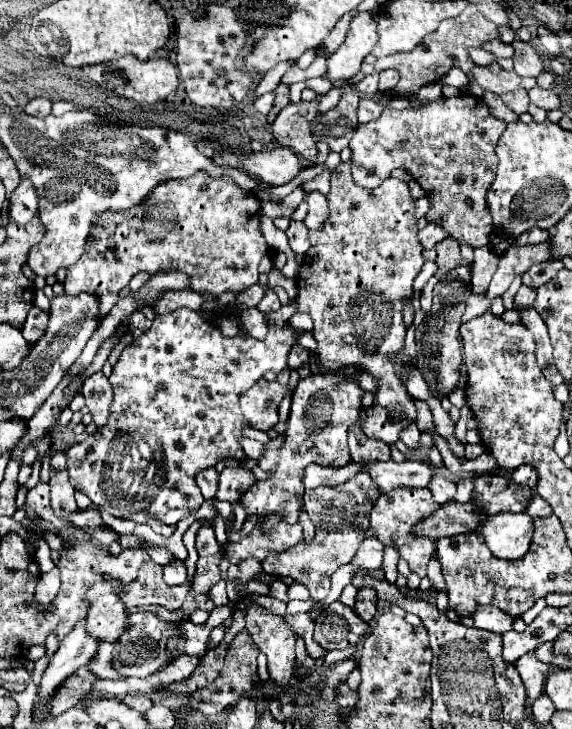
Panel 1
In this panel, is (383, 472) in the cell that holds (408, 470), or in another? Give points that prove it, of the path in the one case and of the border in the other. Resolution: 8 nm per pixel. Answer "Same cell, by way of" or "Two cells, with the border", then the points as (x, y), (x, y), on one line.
Same cell, by way of (395, 470)

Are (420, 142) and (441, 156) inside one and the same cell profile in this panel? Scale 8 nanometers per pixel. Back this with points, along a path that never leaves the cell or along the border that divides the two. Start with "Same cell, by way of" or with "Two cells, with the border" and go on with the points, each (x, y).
Same cell, by way of (433, 161)

